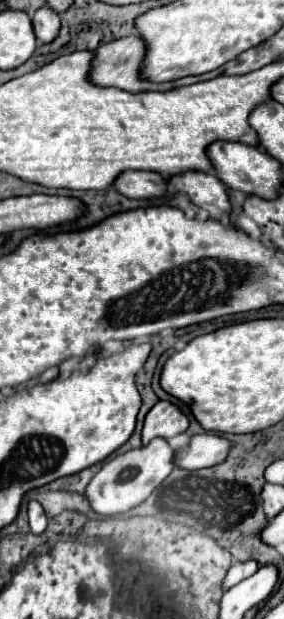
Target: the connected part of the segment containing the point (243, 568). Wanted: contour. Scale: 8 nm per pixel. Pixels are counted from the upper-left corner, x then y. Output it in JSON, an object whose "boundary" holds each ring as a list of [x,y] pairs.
{"boundary":[[[235,561],[235,563],[231,565],[231,569],[227,571],[225,579],[223,579],[223,591],[227,591],[227,589],[231,589],[233,585],[237,585],[239,581],[251,577],[251,573],[255,573],[257,569],[259,569],[259,565],[257,565],[255,561],[245,561],[245,563],[237,563],[237,561]]]}

